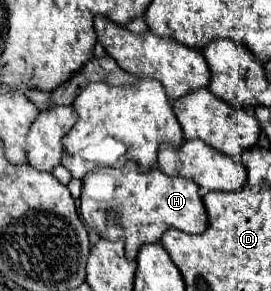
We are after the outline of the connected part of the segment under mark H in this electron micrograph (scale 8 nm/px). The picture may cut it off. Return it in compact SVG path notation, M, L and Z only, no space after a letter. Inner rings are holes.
M127 161L121 169L101 167L87 173L81 187L81 215L99 237L123 241L127 259L135 259L141 245L159 241L171 227L185 233L203 233L207 227L207 213L193 179L171 177L157 165L141 171L135 161Z

